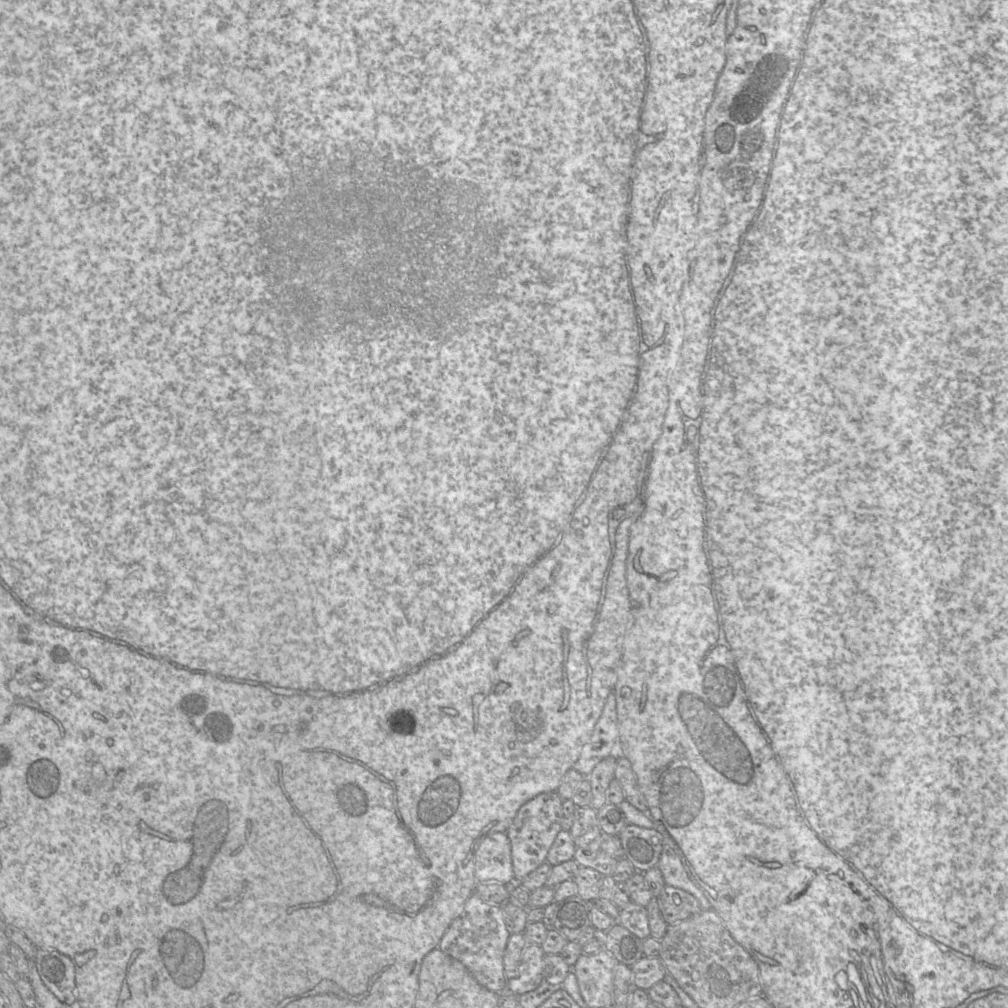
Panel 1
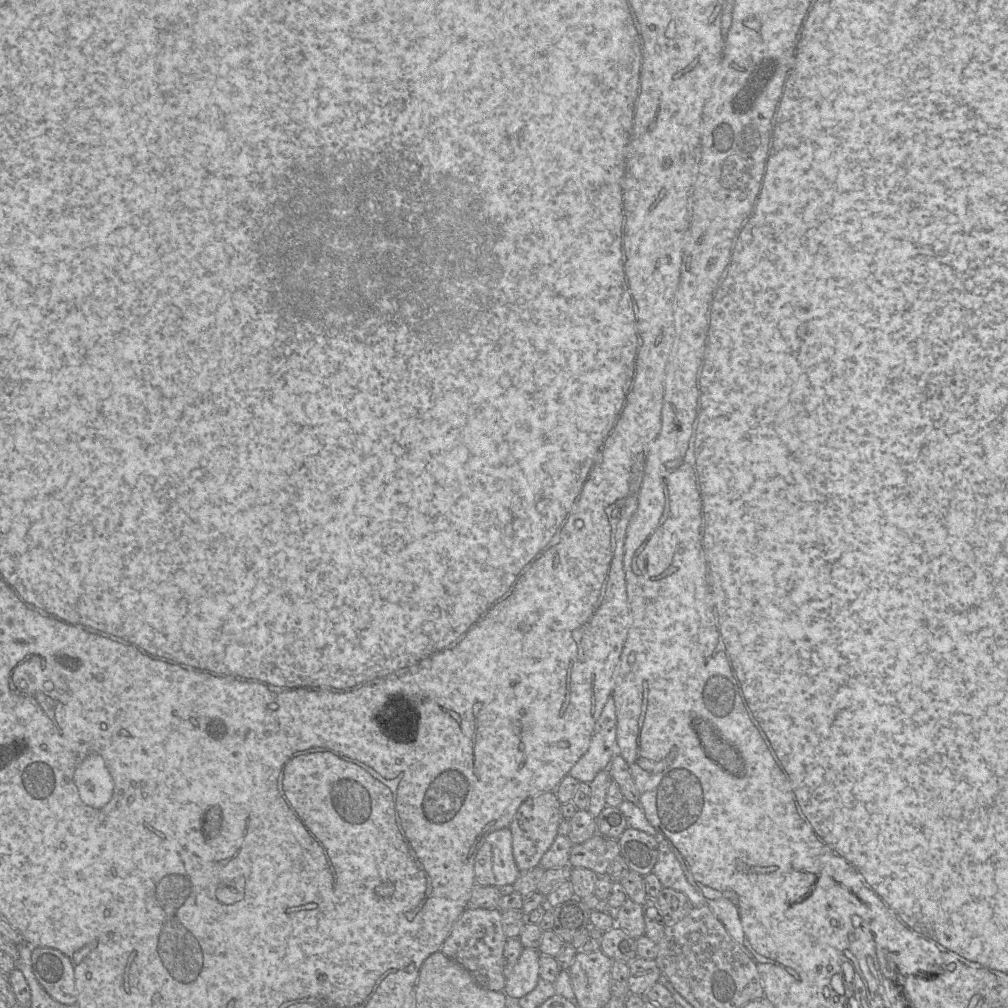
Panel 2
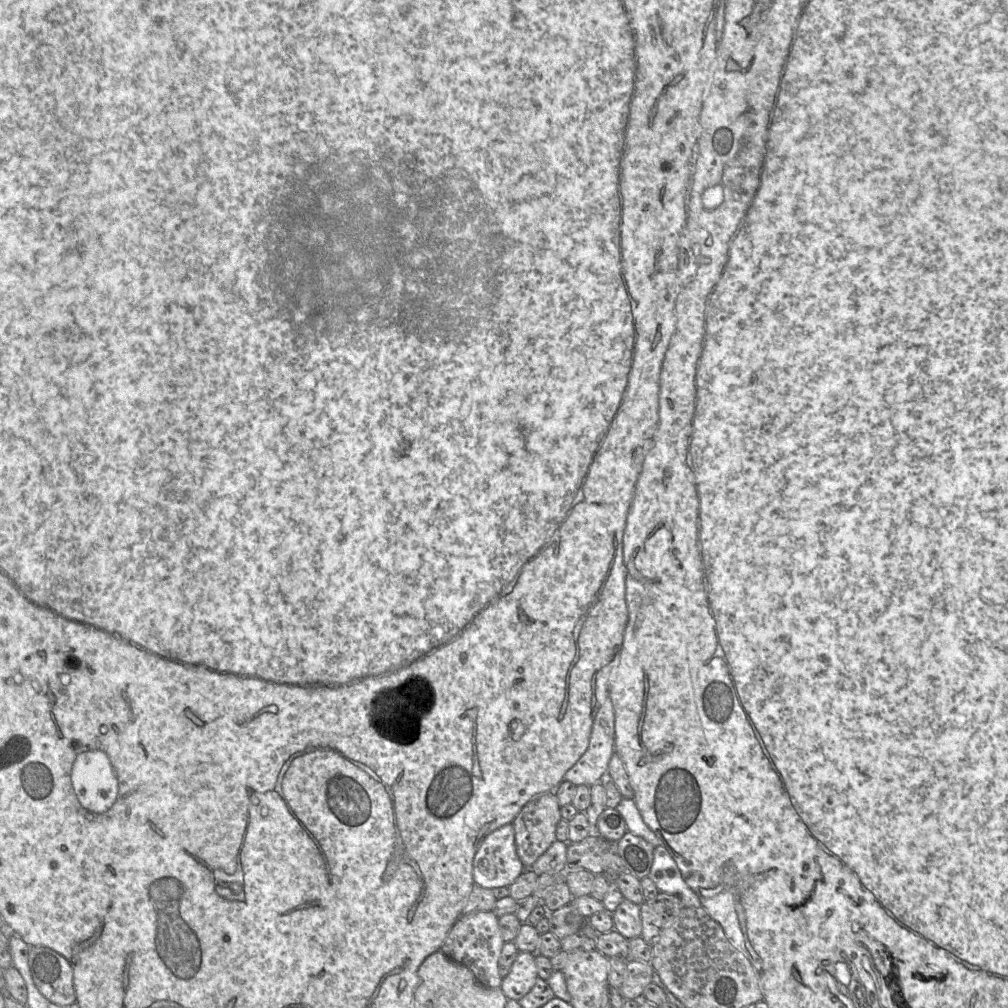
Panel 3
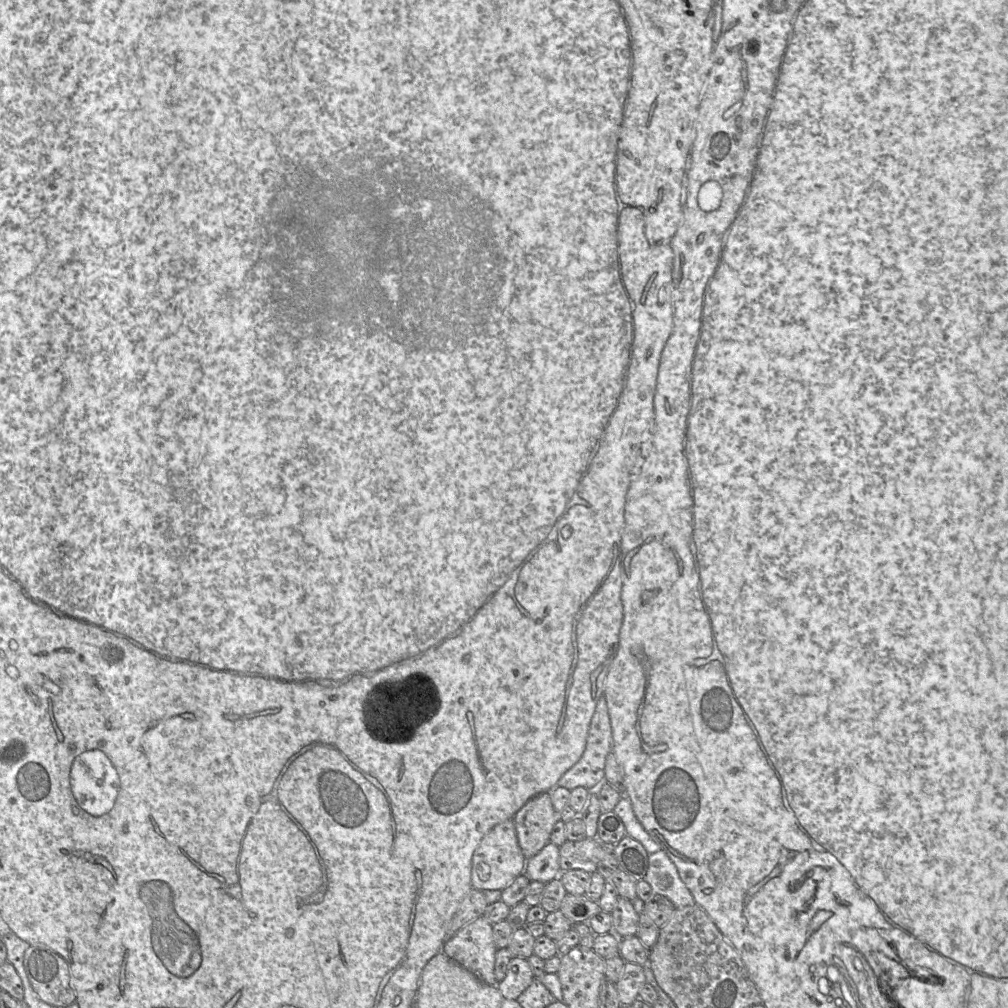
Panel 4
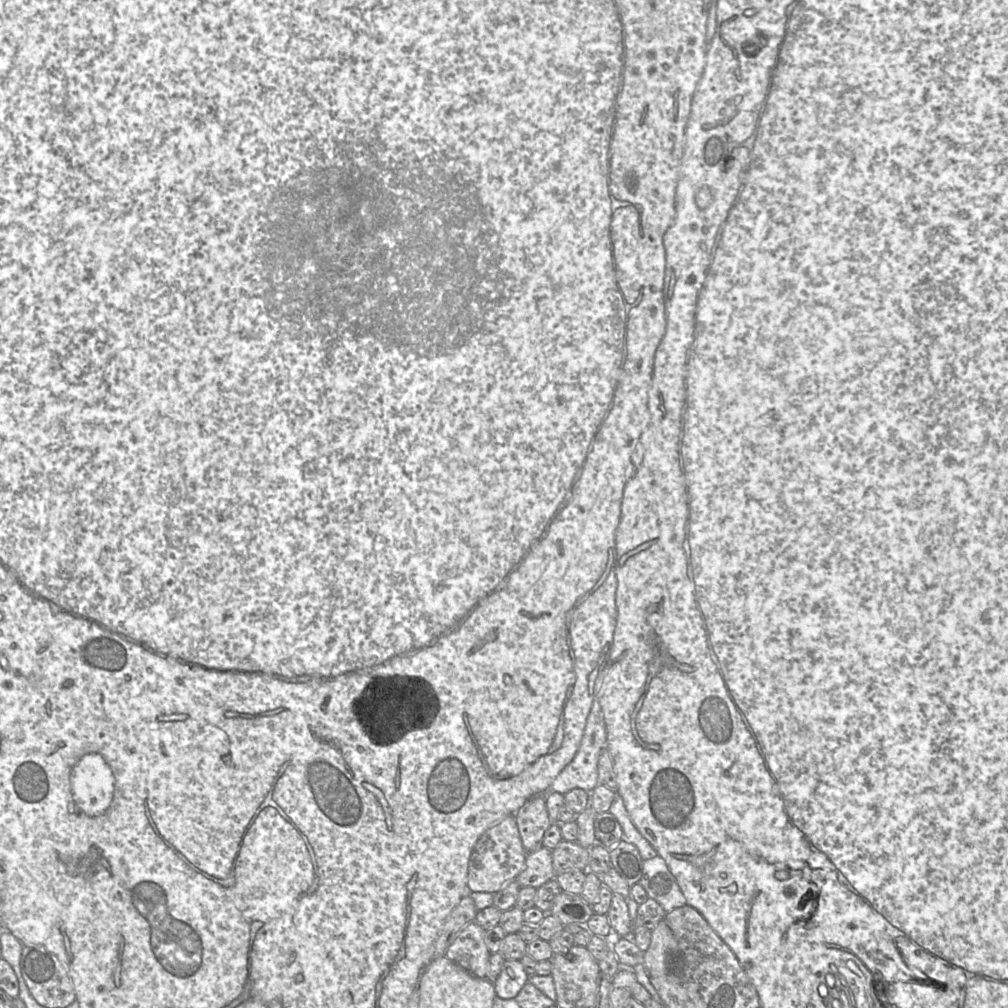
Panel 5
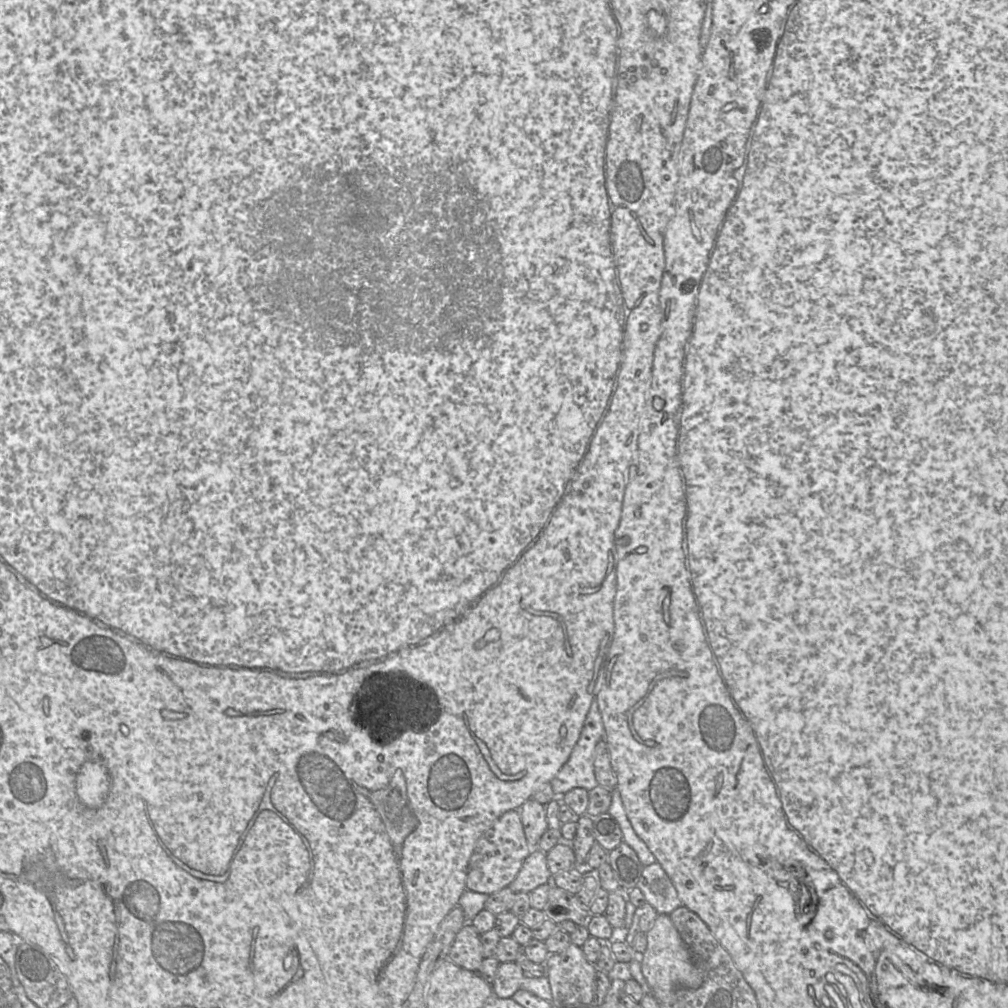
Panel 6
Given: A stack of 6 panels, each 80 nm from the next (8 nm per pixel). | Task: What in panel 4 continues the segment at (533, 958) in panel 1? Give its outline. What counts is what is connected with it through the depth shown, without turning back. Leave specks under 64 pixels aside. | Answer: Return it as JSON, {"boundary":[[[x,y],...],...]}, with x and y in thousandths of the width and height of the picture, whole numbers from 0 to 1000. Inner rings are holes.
{"boundary":[[[509,949],[503,959],[501,970],[493,975],[501,991],[513,991],[530,972],[527,958],[522,950]]]}

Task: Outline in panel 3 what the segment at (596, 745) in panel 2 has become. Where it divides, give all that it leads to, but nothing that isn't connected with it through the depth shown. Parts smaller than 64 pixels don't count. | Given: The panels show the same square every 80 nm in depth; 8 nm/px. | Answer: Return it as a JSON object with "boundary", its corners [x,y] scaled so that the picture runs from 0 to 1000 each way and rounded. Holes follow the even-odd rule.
{"boundary":[[[602,691],[588,715],[581,745],[561,767],[560,775],[585,782],[601,774],[603,759],[609,747],[610,708],[607,694]]]}

